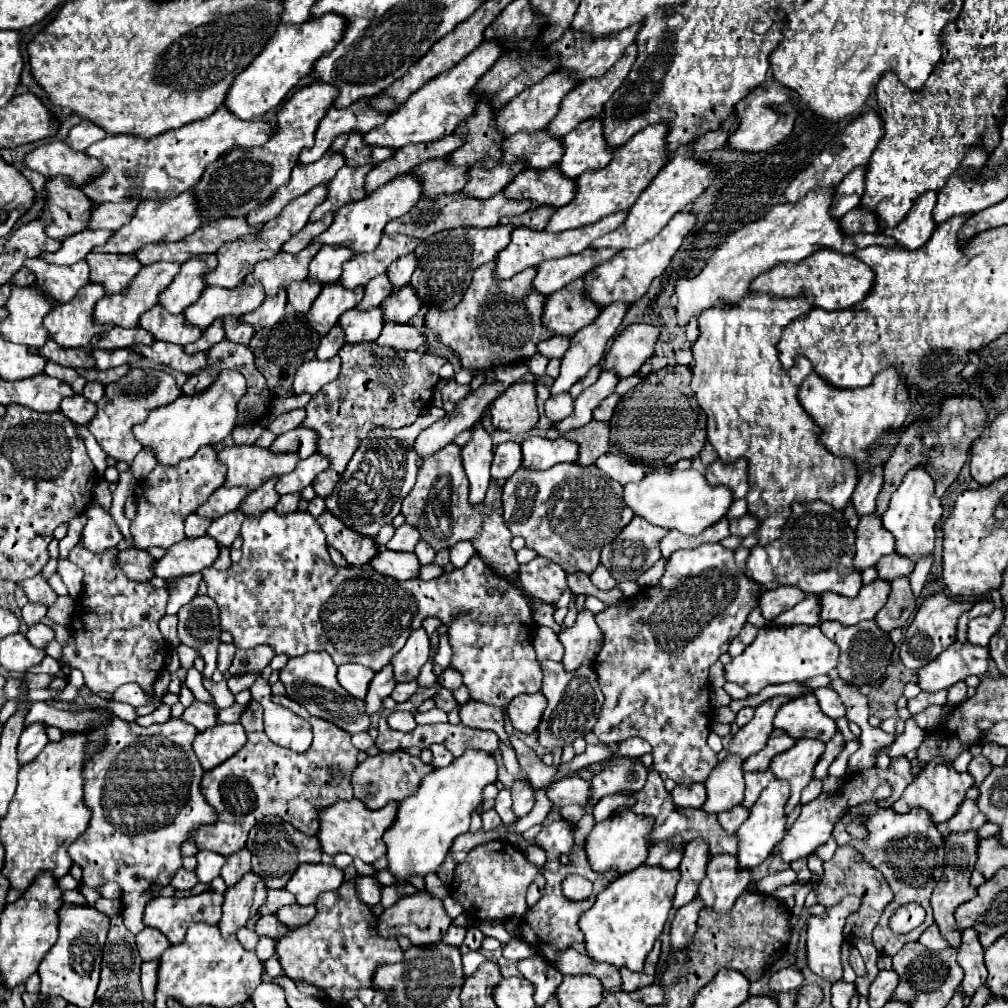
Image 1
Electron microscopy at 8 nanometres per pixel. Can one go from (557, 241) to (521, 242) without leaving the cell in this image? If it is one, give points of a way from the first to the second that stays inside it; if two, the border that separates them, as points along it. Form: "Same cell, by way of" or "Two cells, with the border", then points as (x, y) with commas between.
Same cell, by way of (522, 239)

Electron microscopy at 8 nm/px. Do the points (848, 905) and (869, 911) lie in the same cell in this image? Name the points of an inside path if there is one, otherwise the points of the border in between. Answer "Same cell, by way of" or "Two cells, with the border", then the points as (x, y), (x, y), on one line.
Two cells, with the border (826, 907), (839, 904), (840, 900), (848, 894), (861, 898), (859, 912), (852, 914), (847, 919), (847, 924), (844, 928), (845, 943)

